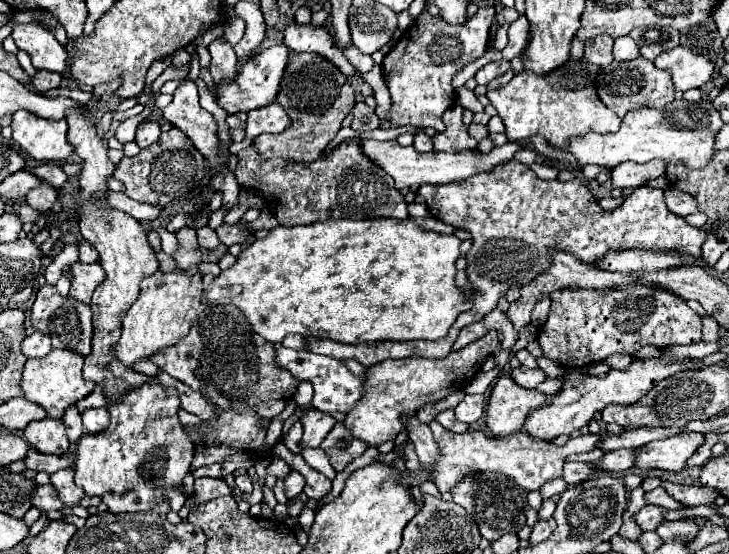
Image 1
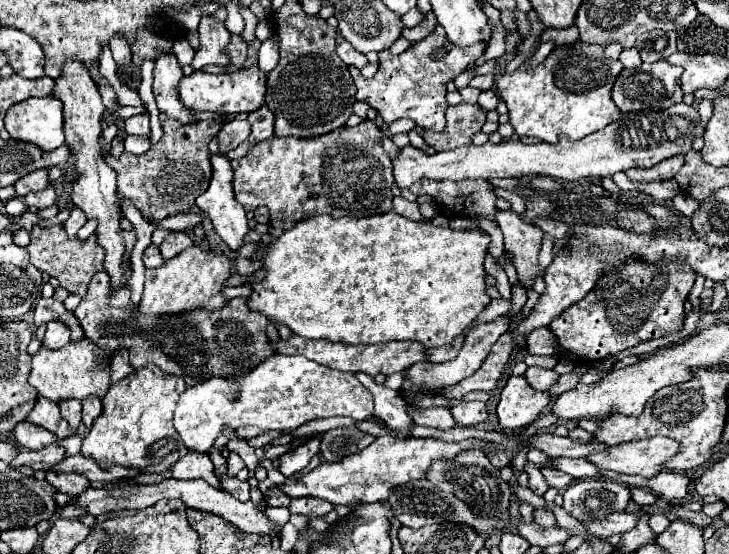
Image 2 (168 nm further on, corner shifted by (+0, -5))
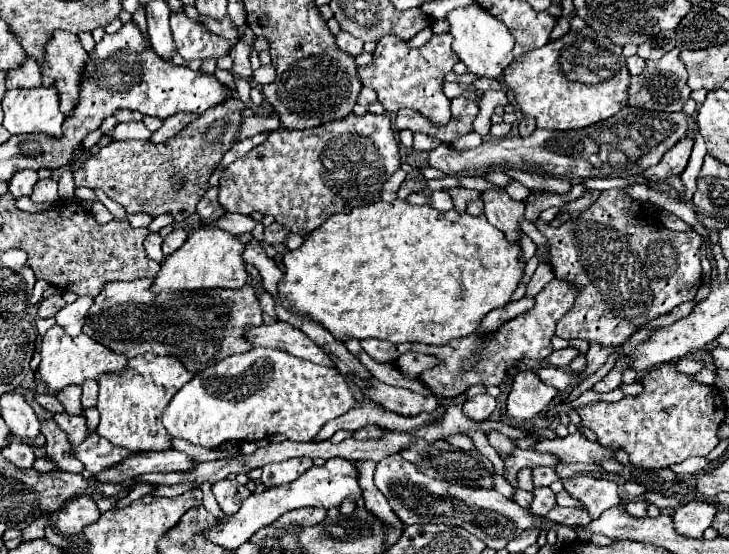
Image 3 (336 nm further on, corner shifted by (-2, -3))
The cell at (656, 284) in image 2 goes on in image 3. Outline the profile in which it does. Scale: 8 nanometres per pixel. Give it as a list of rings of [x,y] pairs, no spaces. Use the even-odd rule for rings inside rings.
[[[608,189],[602,191],[598,199],[576,219],[570,219],[560,227],[552,227],[540,217],[534,221],[536,229],[550,243],[554,273],[558,273],[558,279],[566,279],[580,291],[576,303],[558,321],[556,327],[558,337],[596,341],[602,347],[622,345],[632,333],[636,333],[642,325],[646,325],[654,317],[670,313],[676,305],[684,301],[692,301],[696,291],[700,289],[702,285],[700,247],[704,241],[702,235],[698,235],[696,231],[684,231],[684,233],[672,231],[650,215],[634,213],[632,211],[634,207],[636,203],[626,193],[626,189]]]

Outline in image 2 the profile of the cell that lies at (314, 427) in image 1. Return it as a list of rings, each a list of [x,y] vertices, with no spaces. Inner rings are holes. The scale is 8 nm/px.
[[[322,433],[308,437],[302,445],[298,445],[298,447],[290,449],[288,453],[284,453],[284,455],[280,457],[280,473],[284,473],[286,477],[290,477],[292,473],[304,469],[304,467],[310,463],[310,459],[312,459],[314,455],[318,455],[318,445],[320,445],[320,441],[322,441]]]

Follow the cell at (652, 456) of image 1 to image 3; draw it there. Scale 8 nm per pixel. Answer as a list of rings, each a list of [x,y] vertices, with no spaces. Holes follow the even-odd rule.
[[[580,431],[552,441],[536,441],[534,449],[554,455],[560,463],[598,463],[602,457],[614,457],[614,449],[588,441]]]

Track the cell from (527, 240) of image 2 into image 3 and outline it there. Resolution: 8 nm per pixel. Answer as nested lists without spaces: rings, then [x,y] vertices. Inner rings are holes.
[[[504,189],[484,191],[482,201],[484,201],[484,215],[488,217],[488,221],[494,227],[502,229],[508,241],[518,241],[522,233],[518,221],[524,217],[524,203],[510,199],[510,195]]]

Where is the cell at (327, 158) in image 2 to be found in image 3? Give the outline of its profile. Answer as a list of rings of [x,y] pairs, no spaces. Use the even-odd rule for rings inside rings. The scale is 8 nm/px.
[[[350,113],[314,129],[270,133],[262,145],[222,171],[218,201],[230,213],[262,211],[292,233],[304,233],[304,229],[318,229],[336,213],[380,201],[382,183],[396,169],[400,169],[400,153],[390,115]]]

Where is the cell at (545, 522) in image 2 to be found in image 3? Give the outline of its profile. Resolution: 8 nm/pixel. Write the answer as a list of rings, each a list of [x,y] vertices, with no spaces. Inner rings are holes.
[[[534,487],[534,501],[530,505],[530,511],[536,515],[546,517],[546,513],[556,505],[556,495],[550,487]]]

